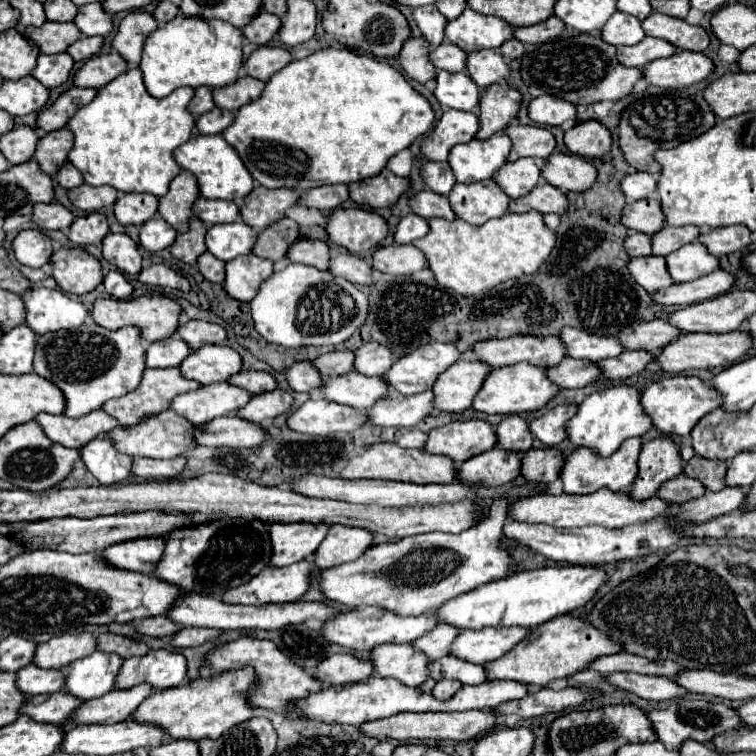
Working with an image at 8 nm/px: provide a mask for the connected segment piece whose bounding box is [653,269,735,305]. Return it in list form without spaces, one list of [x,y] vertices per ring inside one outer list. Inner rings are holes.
[[[723,269],[713,271],[711,275],[705,275],[701,279],[689,281],[689,283],[677,283],[669,289],[657,291],[653,295],[653,301],[661,305],[691,305],[705,299],[713,299],[725,291],[729,291],[735,283],[735,275],[727,273]]]

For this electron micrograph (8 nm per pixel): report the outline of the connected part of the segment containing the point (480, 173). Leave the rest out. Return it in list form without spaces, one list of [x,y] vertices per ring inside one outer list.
[[[503,133],[485,141],[473,139],[463,145],[455,145],[449,153],[449,165],[459,183],[475,183],[491,179],[499,167],[507,161],[511,151],[511,139]]]

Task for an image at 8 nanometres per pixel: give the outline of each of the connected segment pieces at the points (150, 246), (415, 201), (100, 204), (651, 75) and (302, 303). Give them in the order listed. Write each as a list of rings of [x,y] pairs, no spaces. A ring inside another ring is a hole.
[[[155,217],[141,225],[139,237],[141,237],[141,245],[145,247],[145,251],[155,253],[155,251],[171,247],[177,237],[177,231],[171,229],[171,225],[167,225],[167,221],[161,221],[161,217]]]
[[[421,191],[417,195],[413,195],[409,199],[411,211],[425,217],[425,219],[433,219],[433,217],[443,217],[447,221],[453,221],[457,215],[453,213],[449,201],[445,195],[433,193],[433,191]]]
[[[79,185],[69,191],[69,199],[75,207],[83,211],[99,211],[105,207],[111,207],[117,201],[117,189],[113,187],[93,187],[93,185]]]
[[[677,51],[667,59],[655,59],[645,69],[645,81],[663,89],[681,89],[707,79],[713,73],[713,61],[695,51]]]
[[[289,263],[285,269],[275,271],[271,281],[261,285],[257,297],[251,301],[251,313],[257,333],[269,343],[283,347],[339,345],[367,321],[369,301],[363,291],[343,277],[309,265]]]

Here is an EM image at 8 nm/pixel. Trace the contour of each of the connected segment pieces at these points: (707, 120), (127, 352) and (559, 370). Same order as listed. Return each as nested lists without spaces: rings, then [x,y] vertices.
[[[667,91],[659,95],[645,95],[631,103],[627,109],[623,109],[619,123],[619,143],[629,165],[633,165],[637,171],[657,175],[659,163],[653,159],[653,153],[657,149],[675,147],[683,141],[695,139],[711,129],[715,123],[717,117],[705,103],[701,91]]]
[[[93,321],[73,329],[39,335],[33,371],[53,381],[67,399],[67,417],[83,417],[103,407],[113,397],[123,397],[137,389],[145,371],[145,347],[139,329],[123,327],[109,331]]]
[[[565,357],[557,367],[547,369],[547,375],[553,383],[565,389],[585,387],[597,379],[601,379],[601,369],[591,361],[575,361],[573,357]]]

